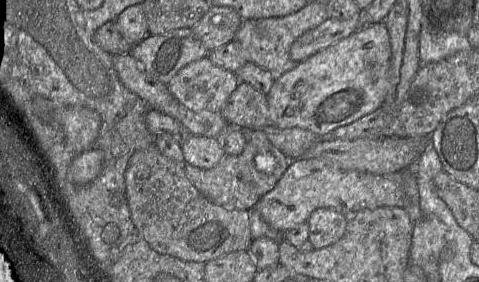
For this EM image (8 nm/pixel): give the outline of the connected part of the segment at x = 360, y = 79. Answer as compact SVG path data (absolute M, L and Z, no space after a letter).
M385 22L364 25L348 37L297 63L274 80L266 94L272 124L279 128L300 127L315 133L321 139L336 139L332 138L335 129L348 125L383 105L391 91L390 65L391 43Z

